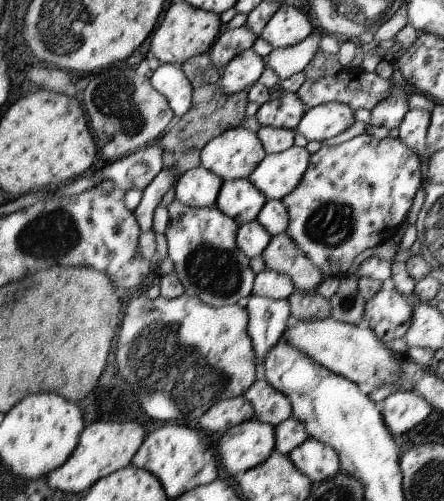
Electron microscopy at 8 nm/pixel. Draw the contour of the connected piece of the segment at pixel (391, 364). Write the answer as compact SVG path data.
M331 317L310 319L297 321L295 325L286 328L282 337L291 347L297 347L329 371L342 375L357 385L369 383L371 387L385 387L393 385L401 375L401 367L397 365L394 355L391 355L389 348L385 347L385 343L369 327L341 323Z

